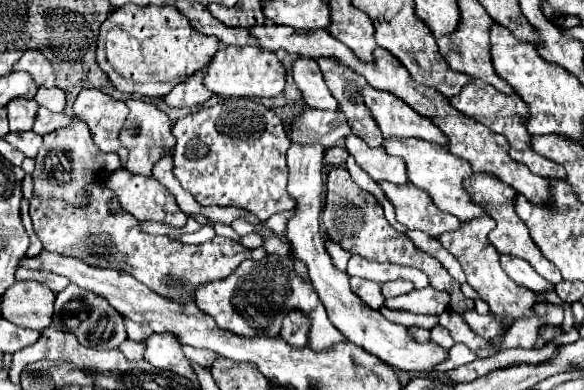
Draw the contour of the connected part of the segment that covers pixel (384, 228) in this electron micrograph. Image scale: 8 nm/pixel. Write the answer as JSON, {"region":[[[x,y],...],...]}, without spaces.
{"region":[[[334,167],[328,173],[328,189],[326,189],[326,203],[322,211],[322,229],[326,235],[342,245],[342,249],[350,251],[352,255],[360,255],[370,261],[388,261],[388,263],[398,263],[398,265],[408,265],[424,271],[428,275],[428,281],[434,289],[446,291],[450,295],[450,311],[464,315],[464,311],[474,309],[474,301],[466,299],[460,291],[460,285],[448,275],[448,271],[428,253],[422,253],[420,249],[414,247],[414,243],[404,235],[398,233],[386,219],[380,203],[370,195],[368,191],[360,189],[352,179],[350,173],[344,167]]]}

